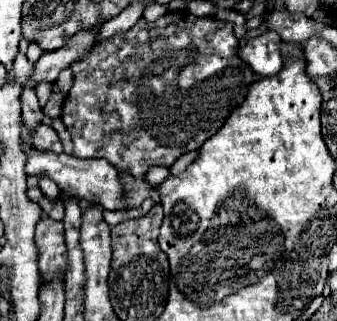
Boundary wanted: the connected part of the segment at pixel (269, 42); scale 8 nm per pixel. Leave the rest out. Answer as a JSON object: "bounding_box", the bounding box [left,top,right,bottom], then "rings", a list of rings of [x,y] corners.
{"bounding_box":[240,30,284,77],"rings":[[[267,30],[262,35],[248,39],[240,49],[240,57],[244,57],[244,61],[248,61],[252,65],[252,69],[266,77],[266,75],[276,75],[282,65],[284,65],[284,57],[280,55],[280,36],[273,30]]]}

